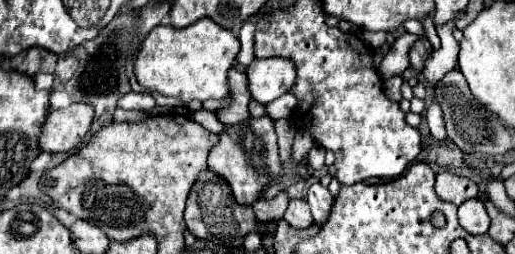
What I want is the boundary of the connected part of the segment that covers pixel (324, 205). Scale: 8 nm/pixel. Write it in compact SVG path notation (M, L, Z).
M313 183L307 191L307 203L311 207L315 223L318 226L323 225L333 205L333 195L329 193L329 189L323 187L321 183Z

